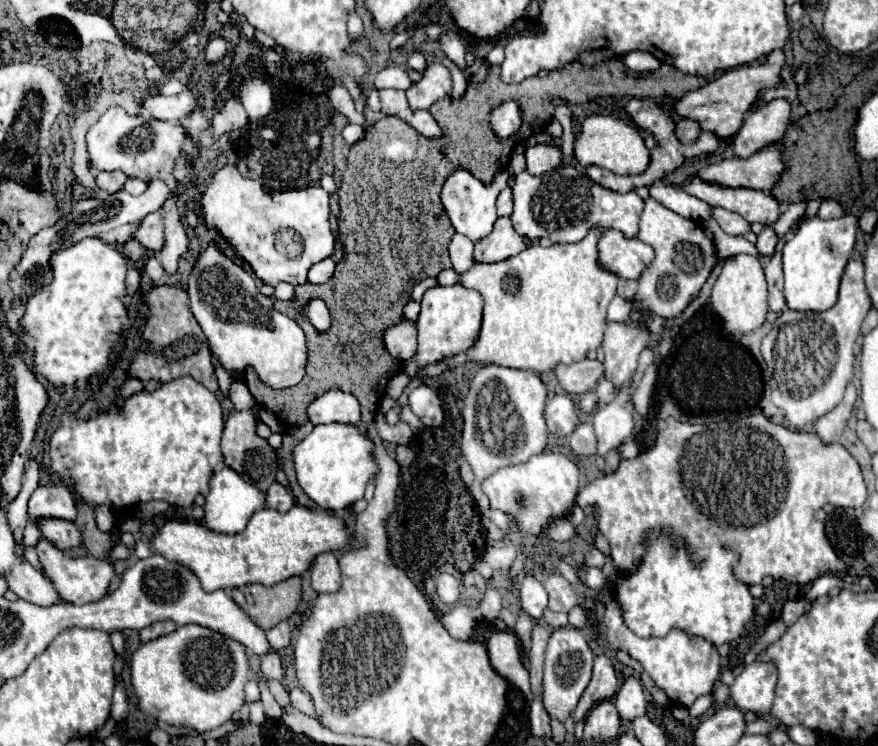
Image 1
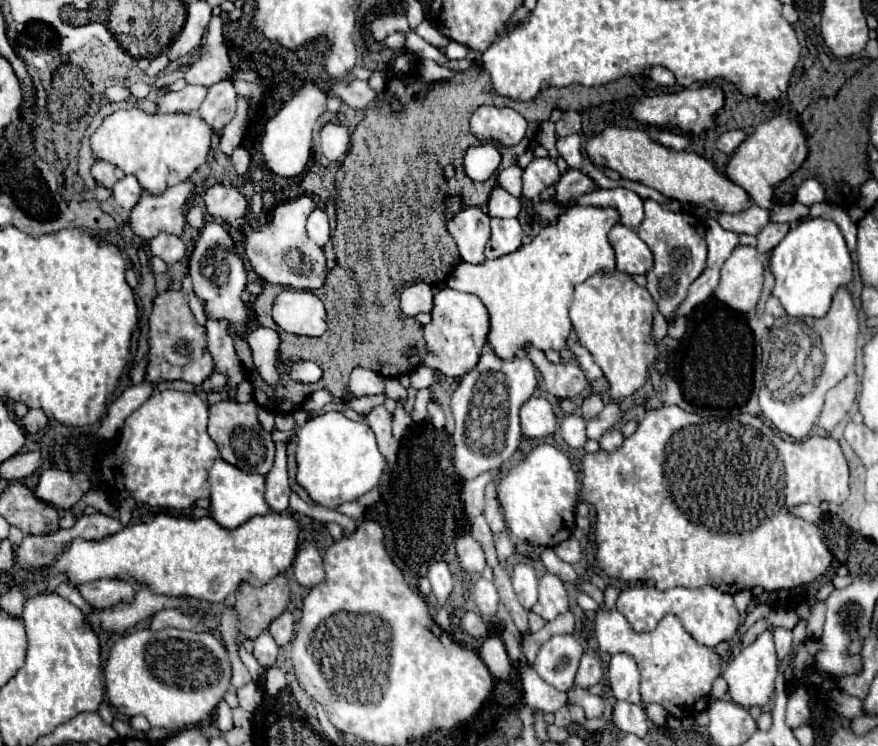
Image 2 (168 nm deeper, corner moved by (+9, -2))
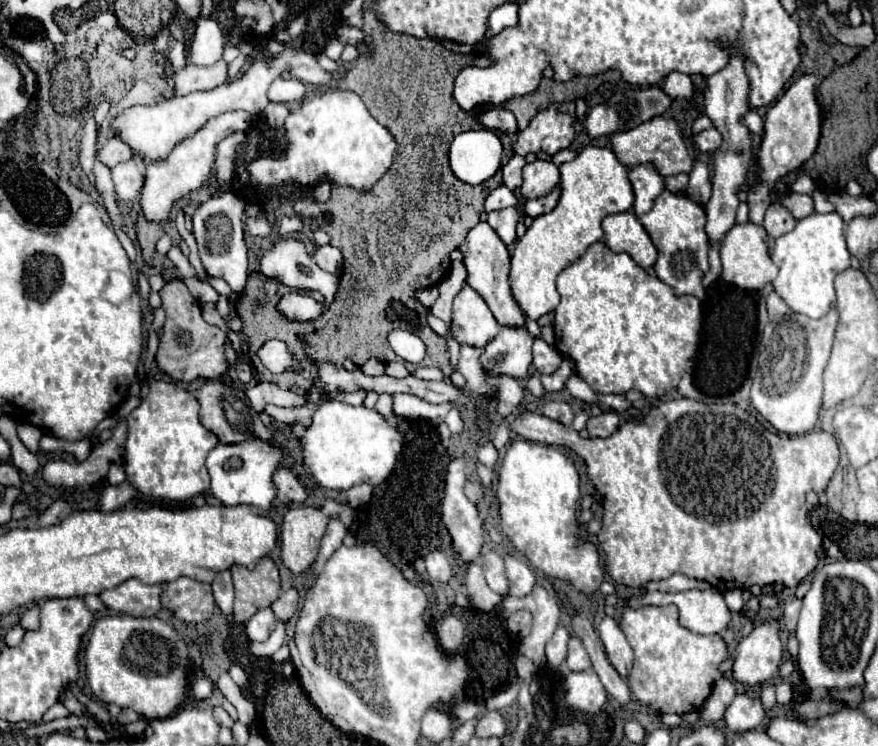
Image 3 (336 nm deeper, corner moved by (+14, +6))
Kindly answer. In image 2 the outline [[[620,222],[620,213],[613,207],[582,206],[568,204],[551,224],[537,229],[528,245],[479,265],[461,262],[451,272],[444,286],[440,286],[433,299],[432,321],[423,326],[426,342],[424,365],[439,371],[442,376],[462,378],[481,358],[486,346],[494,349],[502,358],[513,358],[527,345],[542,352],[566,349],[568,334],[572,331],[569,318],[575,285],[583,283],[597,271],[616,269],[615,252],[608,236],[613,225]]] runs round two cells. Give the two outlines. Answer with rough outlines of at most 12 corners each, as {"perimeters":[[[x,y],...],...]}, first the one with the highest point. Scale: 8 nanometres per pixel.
{"perimeters":[[[568,204],[510,255],[461,262],[487,343],[566,349],[575,285],[616,269],[613,207]],[[440,286],[424,365],[462,378],[488,346],[476,295]]]}

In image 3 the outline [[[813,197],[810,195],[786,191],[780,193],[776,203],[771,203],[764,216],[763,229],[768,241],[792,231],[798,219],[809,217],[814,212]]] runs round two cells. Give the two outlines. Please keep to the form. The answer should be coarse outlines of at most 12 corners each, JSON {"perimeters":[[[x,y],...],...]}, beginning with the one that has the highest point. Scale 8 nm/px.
{"perimeters":[[[786,191],[777,203],[794,219],[814,212],[813,197]],[[771,203],[764,216],[768,241],[792,231],[797,219]]]}

